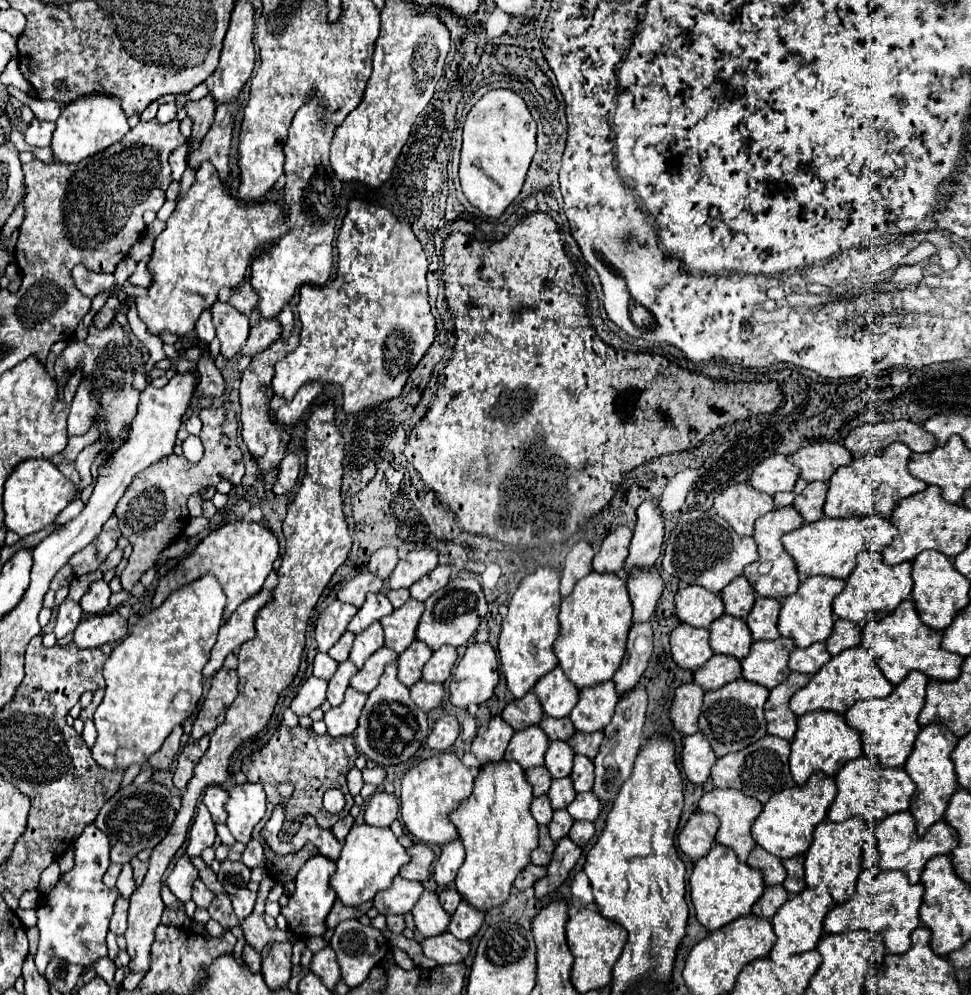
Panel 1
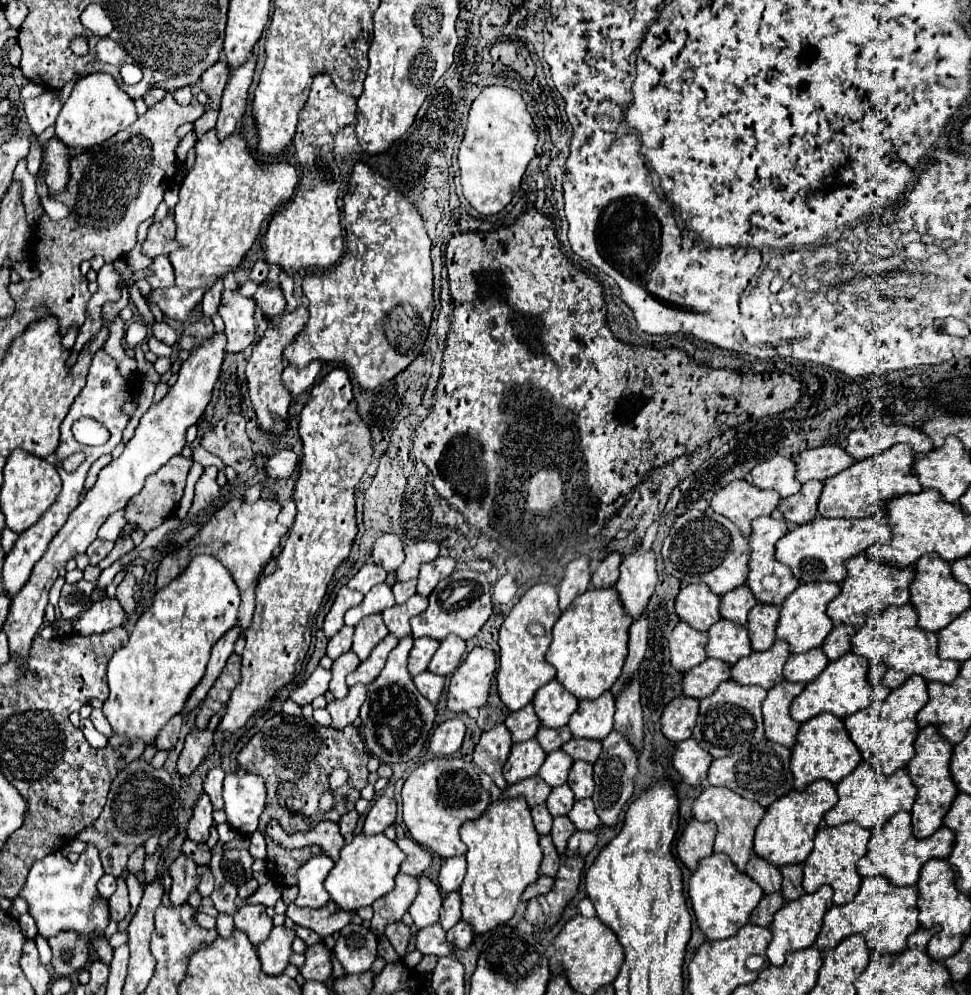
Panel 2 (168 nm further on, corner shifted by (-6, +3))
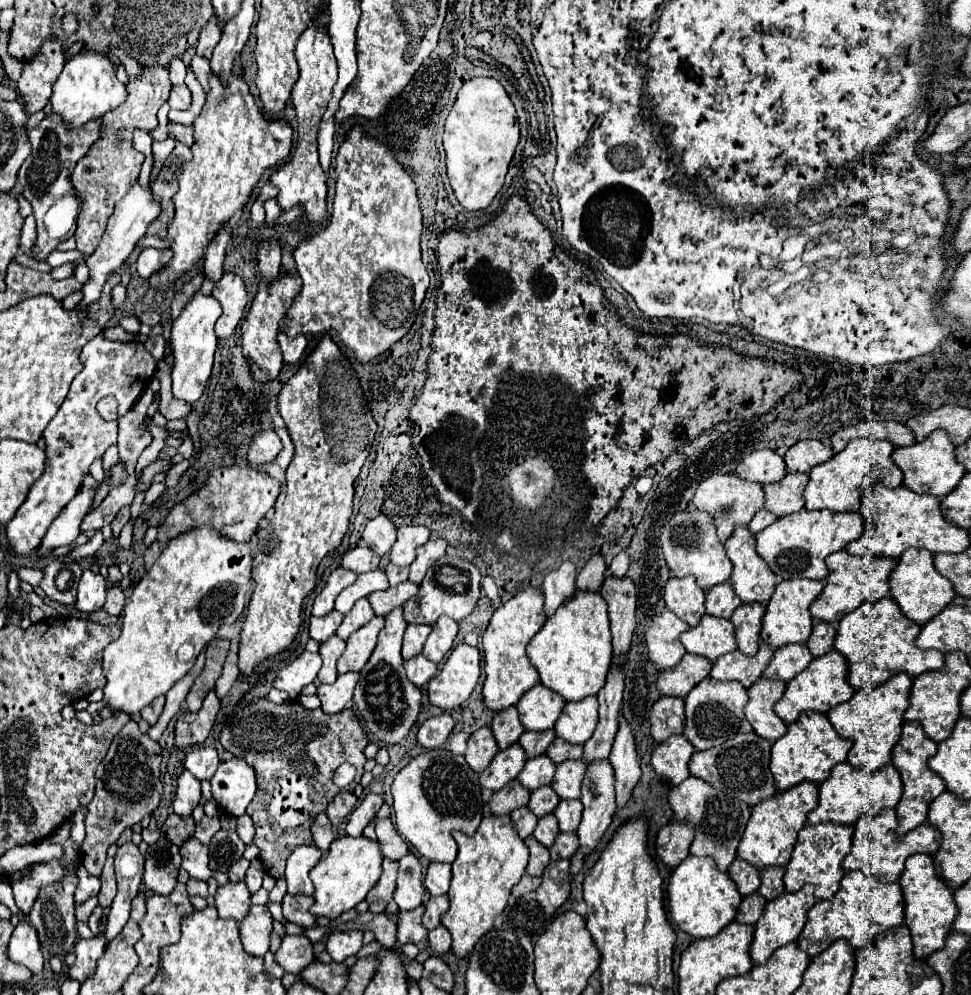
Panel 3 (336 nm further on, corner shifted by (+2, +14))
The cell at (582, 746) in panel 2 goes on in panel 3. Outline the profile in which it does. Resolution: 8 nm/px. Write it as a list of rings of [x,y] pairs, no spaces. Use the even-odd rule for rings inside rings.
[[[555,738],[555,740],[551,742],[551,746],[547,748],[545,756],[551,758],[555,764],[561,764],[561,762],[565,762],[565,760],[579,760],[579,758],[581,758],[581,750],[583,750],[583,746],[567,744],[567,742],[563,742],[561,738]]]

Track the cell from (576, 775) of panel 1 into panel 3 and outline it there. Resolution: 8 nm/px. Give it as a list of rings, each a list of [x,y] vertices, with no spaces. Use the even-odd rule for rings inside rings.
[[[567,760],[557,764],[557,772],[553,776],[551,788],[557,792],[561,800],[571,800],[581,796],[581,782],[587,766],[581,760]]]

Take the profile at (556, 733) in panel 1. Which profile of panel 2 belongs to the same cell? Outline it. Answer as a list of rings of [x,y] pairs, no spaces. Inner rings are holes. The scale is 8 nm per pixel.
[[[541,727],[539,733],[535,735],[535,739],[539,741],[539,745],[545,749],[545,753],[551,753],[555,749],[561,749],[563,743],[567,743],[573,735],[569,733],[569,727],[561,727],[561,729],[545,729]]]

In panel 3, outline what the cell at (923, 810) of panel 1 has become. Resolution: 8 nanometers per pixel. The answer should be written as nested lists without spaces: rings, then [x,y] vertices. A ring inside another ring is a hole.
[[[905,722],[903,724],[903,732],[901,738],[897,742],[897,746],[893,748],[893,766],[899,770],[901,780],[903,780],[903,796],[901,802],[897,804],[895,812],[899,818],[899,826],[897,826],[897,836],[903,838],[909,830],[921,826],[927,820],[927,810],[929,804],[941,794],[945,792],[945,782],[941,782],[941,778],[929,770],[927,760],[937,752],[937,744],[925,736],[923,728],[919,722]]]

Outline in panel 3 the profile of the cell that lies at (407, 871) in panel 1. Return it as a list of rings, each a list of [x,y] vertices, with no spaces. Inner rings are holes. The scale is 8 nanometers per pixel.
[[[375,818],[375,832],[377,832],[377,842],[381,846],[381,854],[385,858],[397,862],[397,858],[409,852],[407,842],[401,838],[401,834],[397,834],[389,818]]]

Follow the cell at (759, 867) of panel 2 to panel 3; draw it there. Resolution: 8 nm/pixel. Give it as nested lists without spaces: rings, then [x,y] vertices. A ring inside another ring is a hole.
[[[737,858],[729,870],[727,870],[729,878],[735,882],[737,890],[743,894],[743,896],[749,896],[753,892],[757,892],[759,884],[761,884],[761,872],[757,868],[753,868],[751,864],[747,864],[745,860]]]

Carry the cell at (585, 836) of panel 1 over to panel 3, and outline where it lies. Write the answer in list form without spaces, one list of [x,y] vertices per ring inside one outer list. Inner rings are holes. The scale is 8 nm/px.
[[[561,832],[555,840],[555,844],[551,846],[549,854],[551,860],[561,860],[561,858],[571,858],[577,850],[577,836],[575,832]]]

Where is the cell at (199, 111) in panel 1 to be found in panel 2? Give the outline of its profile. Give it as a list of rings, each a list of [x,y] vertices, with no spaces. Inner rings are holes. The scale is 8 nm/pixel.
[[[225,61],[215,63],[213,67],[209,67],[203,75],[201,75],[201,91],[209,97],[209,109],[219,111],[221,105],[221,93],[227,85],[229,79],[229,69]]]

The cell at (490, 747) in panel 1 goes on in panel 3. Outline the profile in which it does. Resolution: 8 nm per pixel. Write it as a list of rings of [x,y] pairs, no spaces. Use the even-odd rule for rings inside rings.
[[[481,728],[475,734],[471,734],[471,738],[467,740],[465,760],[473,772],[483,772],[491,764],[497,750],[499,748],[497,748],[491,728]]]

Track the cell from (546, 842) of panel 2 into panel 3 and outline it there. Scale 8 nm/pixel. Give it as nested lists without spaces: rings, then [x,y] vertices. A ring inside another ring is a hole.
[[[529,836],[525,840],[525,844],[529,848],[529,864],[527,864],[525,874],[529,874],[529,876],[541,876],[545,866],[549,864],[549,850],[545,846],[541,846],[533,836]]]

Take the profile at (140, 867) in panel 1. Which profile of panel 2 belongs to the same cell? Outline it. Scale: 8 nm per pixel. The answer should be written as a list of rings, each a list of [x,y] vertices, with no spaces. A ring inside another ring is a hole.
[[[139,845],[137,851],[129,857],[129,867],[127,869],[129,869],[131,875],[141,875],[143,873],[143,861],[145,861],[145,857],[147,857],[145,855],[145,847]]]

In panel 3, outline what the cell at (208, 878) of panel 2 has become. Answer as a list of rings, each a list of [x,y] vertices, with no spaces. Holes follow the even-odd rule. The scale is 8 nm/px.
[[[195,836],[187,838],[181,846],[181,856],[183,856],[183,868],[189,872],[191,878],[197,880],[207,880],[213,876],[209,870],[209,856],[207,856],[207,846],[201,844]]]

